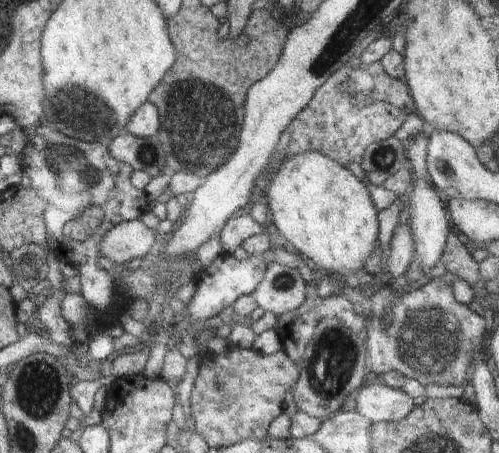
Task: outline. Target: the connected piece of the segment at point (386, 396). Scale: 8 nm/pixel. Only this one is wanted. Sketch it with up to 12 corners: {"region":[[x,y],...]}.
{"region":[[376,383],[355,393],[373,423],[402,420],[415,407],[406,392]]}

